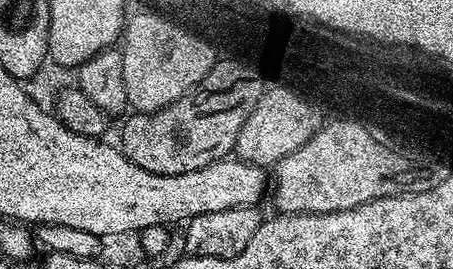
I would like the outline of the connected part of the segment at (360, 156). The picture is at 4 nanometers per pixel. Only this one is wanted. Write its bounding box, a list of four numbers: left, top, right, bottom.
[274,118,428,214]

